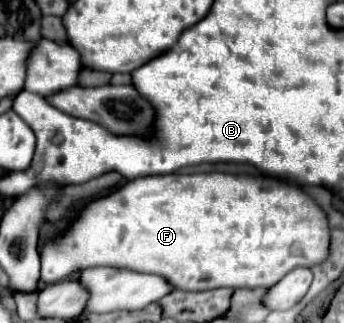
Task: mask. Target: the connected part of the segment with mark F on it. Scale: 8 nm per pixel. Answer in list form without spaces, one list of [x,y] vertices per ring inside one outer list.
[[[219,172],[141,176],[103,198],[91,200],[61,236],[45,240],[41,280],[55,284],[79,270],[111,266],[163,276],[173,288],[187,292],[221,286],[275,286],[293,268],[311,268],[325,260],[327,246],[325,214],[295,184]]]

